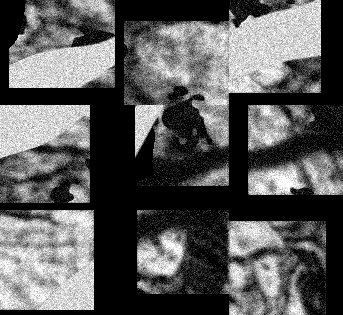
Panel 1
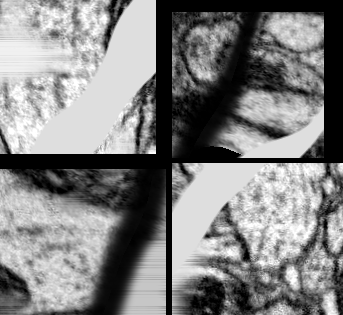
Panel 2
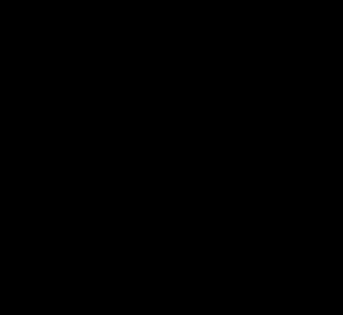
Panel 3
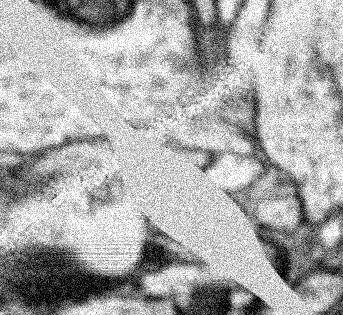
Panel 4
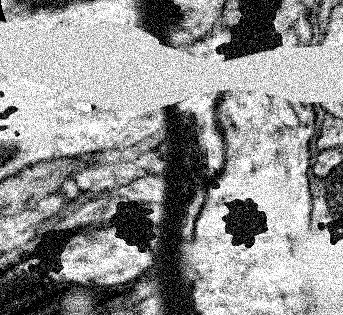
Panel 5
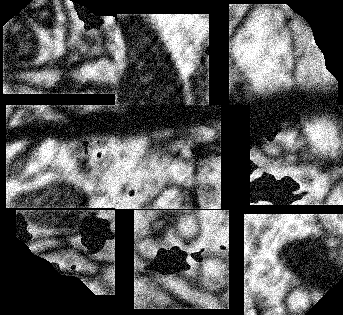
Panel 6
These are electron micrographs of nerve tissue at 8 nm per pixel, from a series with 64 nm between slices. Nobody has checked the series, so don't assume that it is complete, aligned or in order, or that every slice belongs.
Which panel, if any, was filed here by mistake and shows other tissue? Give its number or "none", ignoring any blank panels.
6

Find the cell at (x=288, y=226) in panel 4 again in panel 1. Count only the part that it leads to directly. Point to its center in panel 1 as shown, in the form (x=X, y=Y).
(x=268, y=278)

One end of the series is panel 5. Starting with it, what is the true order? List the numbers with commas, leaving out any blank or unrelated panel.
5, 1, 2, 4

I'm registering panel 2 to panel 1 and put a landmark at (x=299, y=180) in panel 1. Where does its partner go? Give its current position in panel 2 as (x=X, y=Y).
(x=49, y=308)

